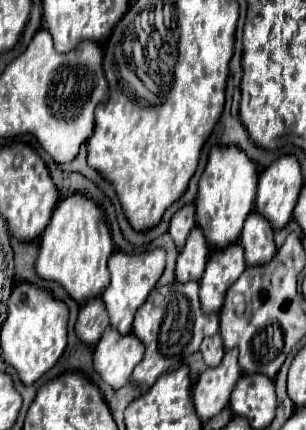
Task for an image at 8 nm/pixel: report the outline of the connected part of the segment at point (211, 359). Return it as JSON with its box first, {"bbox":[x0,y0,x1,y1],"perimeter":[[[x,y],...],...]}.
{"bbox":[200,333,224,367],"perimeter":[[[220,333],[212,335],[212,337],[206,337],[202,347],[200,347],[200,353],[204,355],[204,361],[208,367],[216,367],[220,365],[222,357],[224,357],[224,347],[222,347],[222,337]]]}

